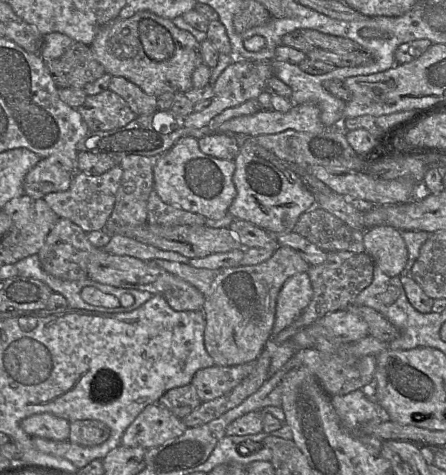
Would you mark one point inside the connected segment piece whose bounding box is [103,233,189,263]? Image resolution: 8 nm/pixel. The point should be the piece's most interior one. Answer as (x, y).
(120, 245)

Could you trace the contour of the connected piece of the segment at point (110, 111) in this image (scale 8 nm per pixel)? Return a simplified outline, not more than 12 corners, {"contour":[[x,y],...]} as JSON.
{"contour":[[110,90],[77,110],[90,132],[122,128],[137,117]]}

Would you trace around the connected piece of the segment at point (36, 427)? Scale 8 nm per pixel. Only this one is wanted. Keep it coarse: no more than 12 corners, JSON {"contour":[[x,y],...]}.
{"contour":[[50,413],[24,418],[31,437],[69,440],[70,422]]}

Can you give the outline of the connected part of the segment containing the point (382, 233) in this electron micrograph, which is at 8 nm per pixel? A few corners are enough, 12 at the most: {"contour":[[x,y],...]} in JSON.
{"contour":[[364,231],[365,252],[389,277],[400,277],[408,250],[400,231]]}

